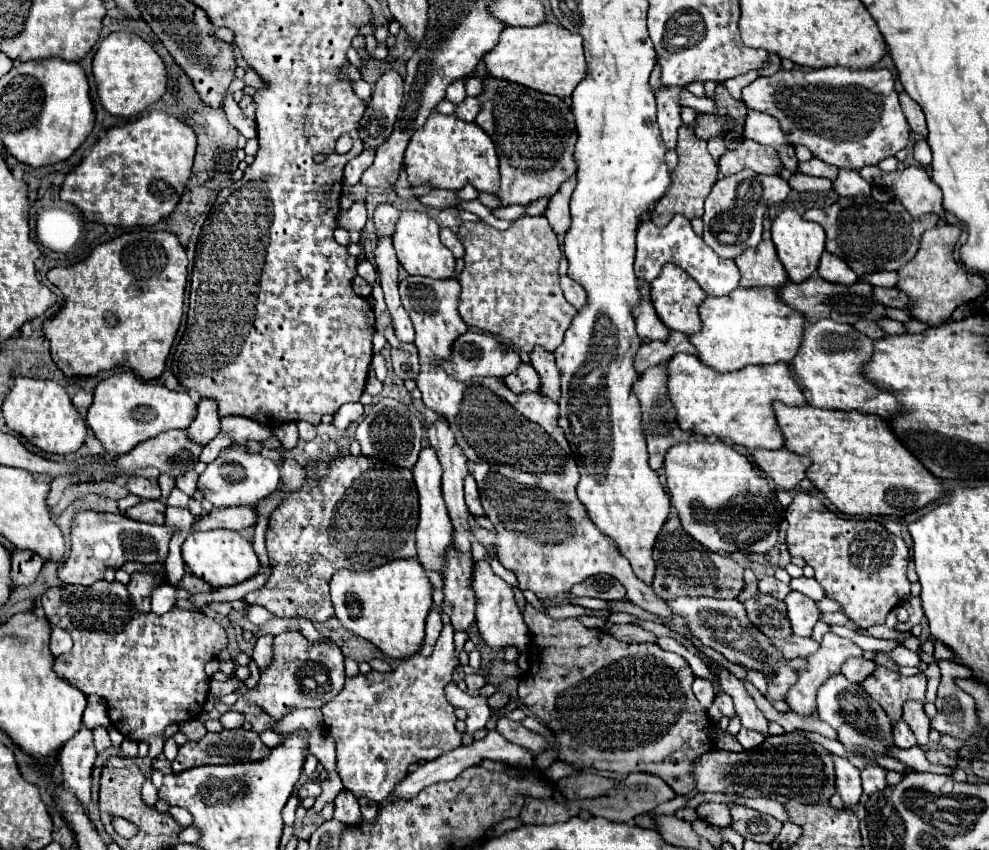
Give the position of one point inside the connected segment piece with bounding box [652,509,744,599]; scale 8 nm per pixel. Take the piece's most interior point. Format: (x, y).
(680, 564)

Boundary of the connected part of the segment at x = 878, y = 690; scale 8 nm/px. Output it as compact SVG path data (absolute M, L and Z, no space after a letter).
M876 667L876 671L866 681L862 681L862 687L882 705L892 723L896 717L902 717L902 705L906 701L924 703L926 699L926 677L922 673L920 677L910 679L886 667Z

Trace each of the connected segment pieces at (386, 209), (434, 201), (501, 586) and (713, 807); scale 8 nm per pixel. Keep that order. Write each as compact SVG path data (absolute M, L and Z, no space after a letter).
M388 203L378 205L374 211L376 233L378 235L392 235L392 227L396 225L396 217L398 217L398 209L394 209L392 205L388 205Z
M432 189L428 195L420 197L420 201L428 207L436 207L436 209L446 209L446 207L454 207L454 191L448 189Z
M476 561L476 569L474 569L474 581L472 581L474 593L476 593L476 627L480 631L482 641L494 649L494 651L502 651L508 647L516 647L518 653L526 653L530 647L530 637L528 637L528 627L522 619L522 613L514 601L514 593L512 587L502 581L498 575L492 573L490 565L486 561Z
M702 803L696 807L696 813L702 821L718 825L718 827L730 827L732 825L732 815L728 805L722 803Z

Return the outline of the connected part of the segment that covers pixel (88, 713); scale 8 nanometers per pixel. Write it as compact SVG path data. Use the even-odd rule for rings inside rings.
M88 705L84 711L84 725L88 729L96 729L100 725L110 725L106 707L104 705Z

